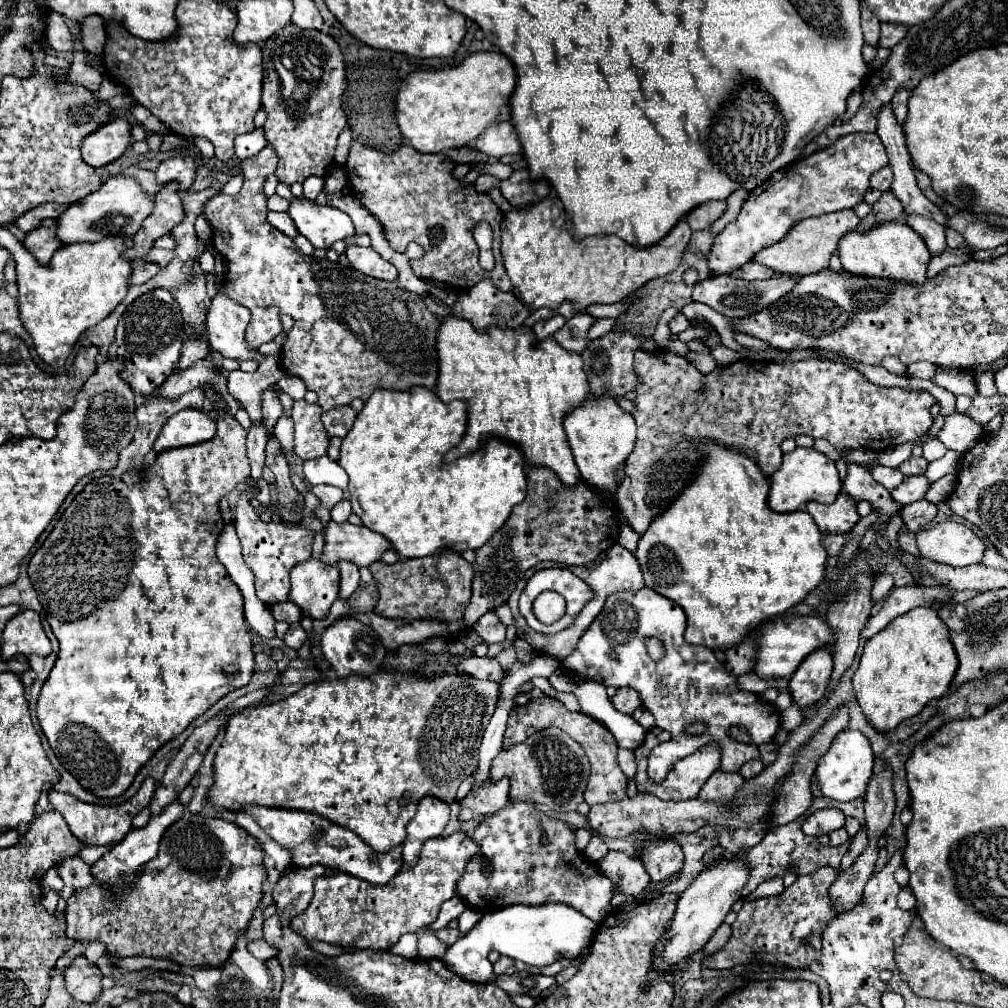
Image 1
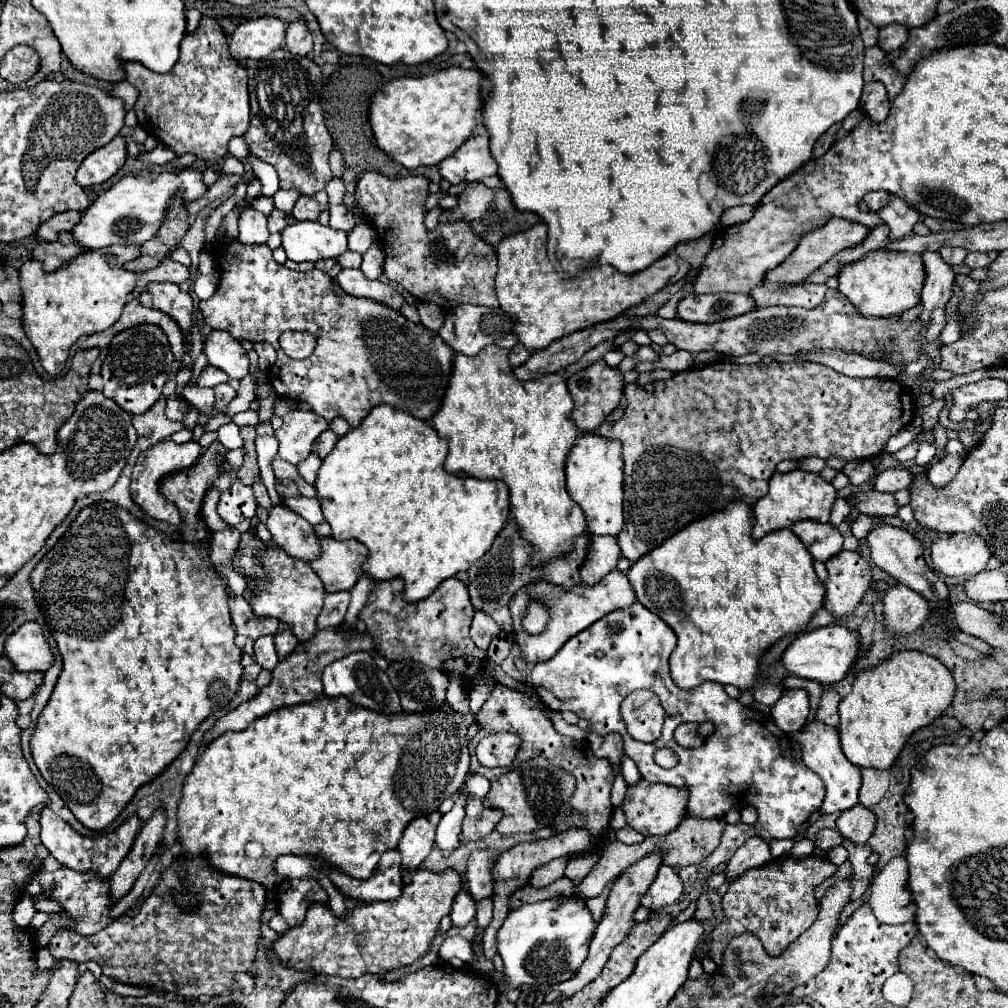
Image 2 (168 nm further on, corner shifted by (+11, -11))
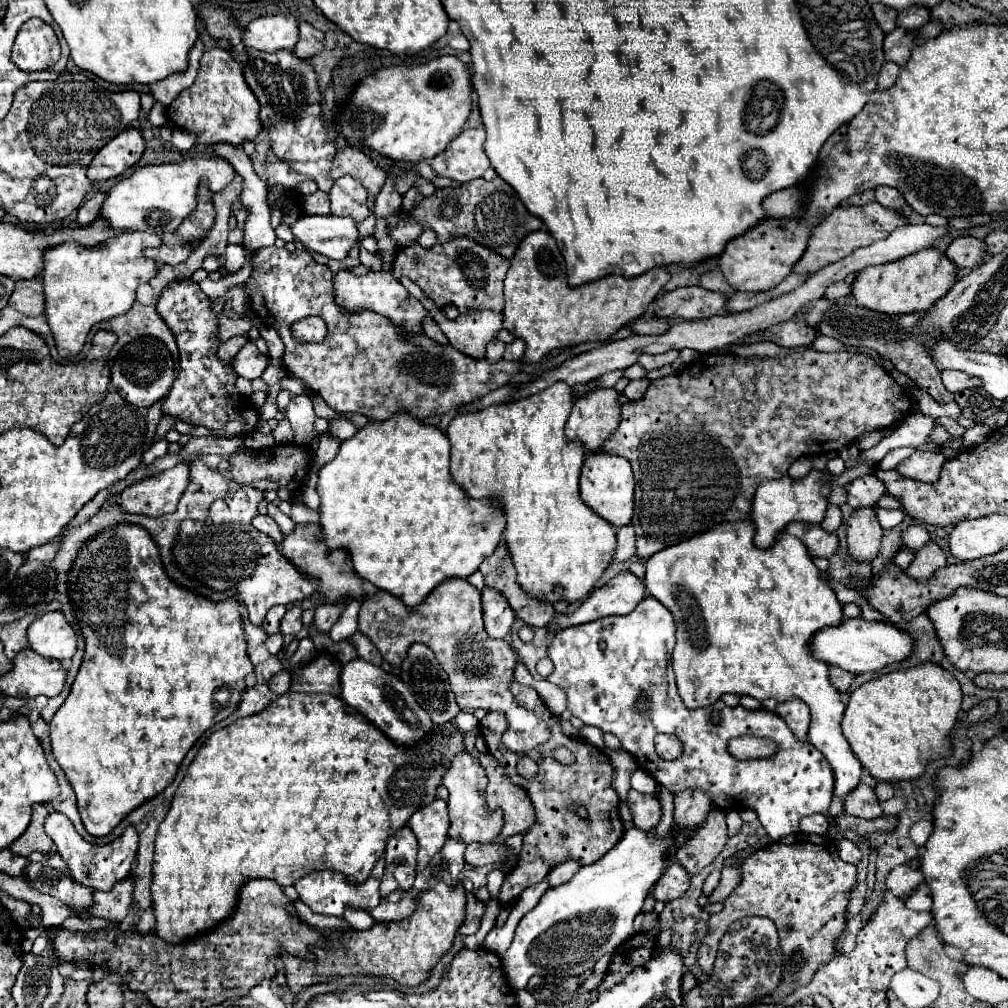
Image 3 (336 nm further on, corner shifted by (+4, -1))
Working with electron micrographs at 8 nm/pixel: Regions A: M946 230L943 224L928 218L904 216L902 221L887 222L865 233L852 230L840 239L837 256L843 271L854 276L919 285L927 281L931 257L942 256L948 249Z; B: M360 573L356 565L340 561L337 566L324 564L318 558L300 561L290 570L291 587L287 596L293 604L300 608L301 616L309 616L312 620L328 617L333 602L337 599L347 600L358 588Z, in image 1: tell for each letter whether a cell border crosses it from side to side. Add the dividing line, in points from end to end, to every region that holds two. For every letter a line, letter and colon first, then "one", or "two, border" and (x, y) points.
A: two, border (901, 221), (909, 225), (920, 236), (931, 256)
B: two, border (337, 566), (339, 572), (337, 596), (339, 598)

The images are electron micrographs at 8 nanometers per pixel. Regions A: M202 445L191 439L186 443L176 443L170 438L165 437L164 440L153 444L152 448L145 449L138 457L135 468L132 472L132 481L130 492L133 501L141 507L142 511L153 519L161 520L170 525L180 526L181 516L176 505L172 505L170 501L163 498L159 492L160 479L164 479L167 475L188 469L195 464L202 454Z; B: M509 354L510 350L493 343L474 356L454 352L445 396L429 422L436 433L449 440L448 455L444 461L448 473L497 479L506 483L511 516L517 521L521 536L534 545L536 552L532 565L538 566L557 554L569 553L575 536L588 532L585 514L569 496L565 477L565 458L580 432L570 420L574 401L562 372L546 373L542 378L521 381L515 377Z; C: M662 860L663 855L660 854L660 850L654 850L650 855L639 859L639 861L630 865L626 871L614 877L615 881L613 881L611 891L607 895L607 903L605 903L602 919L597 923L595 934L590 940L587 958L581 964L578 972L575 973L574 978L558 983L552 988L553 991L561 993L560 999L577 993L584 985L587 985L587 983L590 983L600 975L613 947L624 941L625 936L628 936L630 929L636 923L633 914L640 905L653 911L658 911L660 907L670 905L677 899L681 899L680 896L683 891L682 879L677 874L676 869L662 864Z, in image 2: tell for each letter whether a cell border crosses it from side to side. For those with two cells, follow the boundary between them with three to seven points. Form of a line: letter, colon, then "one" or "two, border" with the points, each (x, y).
A: one
B: one
C: two, border (661, 863), (652, 882), (640, 899), (640, 904)

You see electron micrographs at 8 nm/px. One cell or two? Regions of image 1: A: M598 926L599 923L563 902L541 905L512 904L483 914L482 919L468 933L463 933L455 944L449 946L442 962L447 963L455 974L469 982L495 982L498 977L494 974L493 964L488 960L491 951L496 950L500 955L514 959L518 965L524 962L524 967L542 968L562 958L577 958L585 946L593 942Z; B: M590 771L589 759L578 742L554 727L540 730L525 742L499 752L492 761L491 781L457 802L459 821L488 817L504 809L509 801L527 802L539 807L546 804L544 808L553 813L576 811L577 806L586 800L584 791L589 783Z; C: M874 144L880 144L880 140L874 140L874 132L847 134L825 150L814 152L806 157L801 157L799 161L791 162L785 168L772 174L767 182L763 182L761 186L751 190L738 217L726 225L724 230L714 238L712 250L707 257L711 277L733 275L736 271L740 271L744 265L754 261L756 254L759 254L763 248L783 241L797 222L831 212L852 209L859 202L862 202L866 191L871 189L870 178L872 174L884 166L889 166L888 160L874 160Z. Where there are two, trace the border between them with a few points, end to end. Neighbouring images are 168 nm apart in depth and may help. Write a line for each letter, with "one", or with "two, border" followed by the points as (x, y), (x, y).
A: one
B: two, border (491, 781), (505, 778), (508, 781), (508, 797), (510, 800)
C: one

